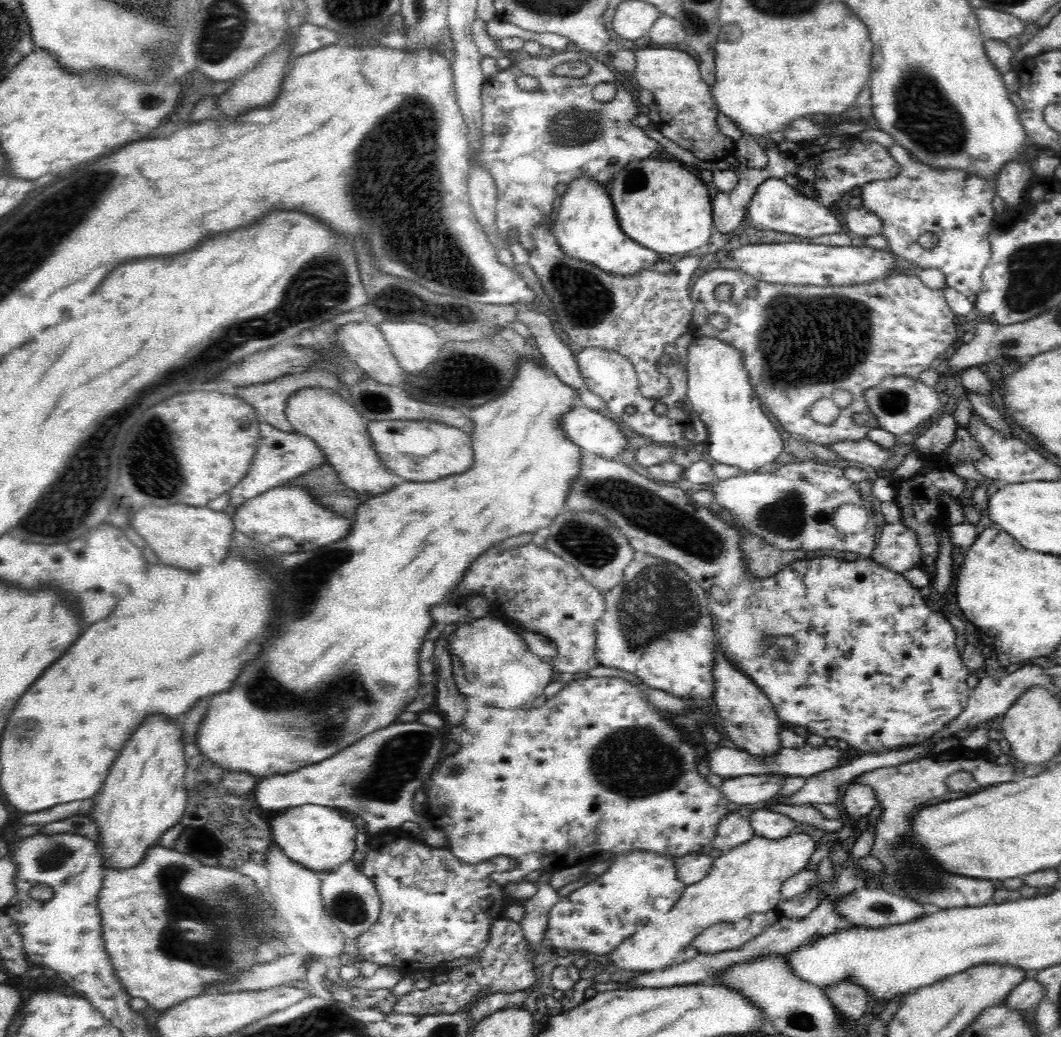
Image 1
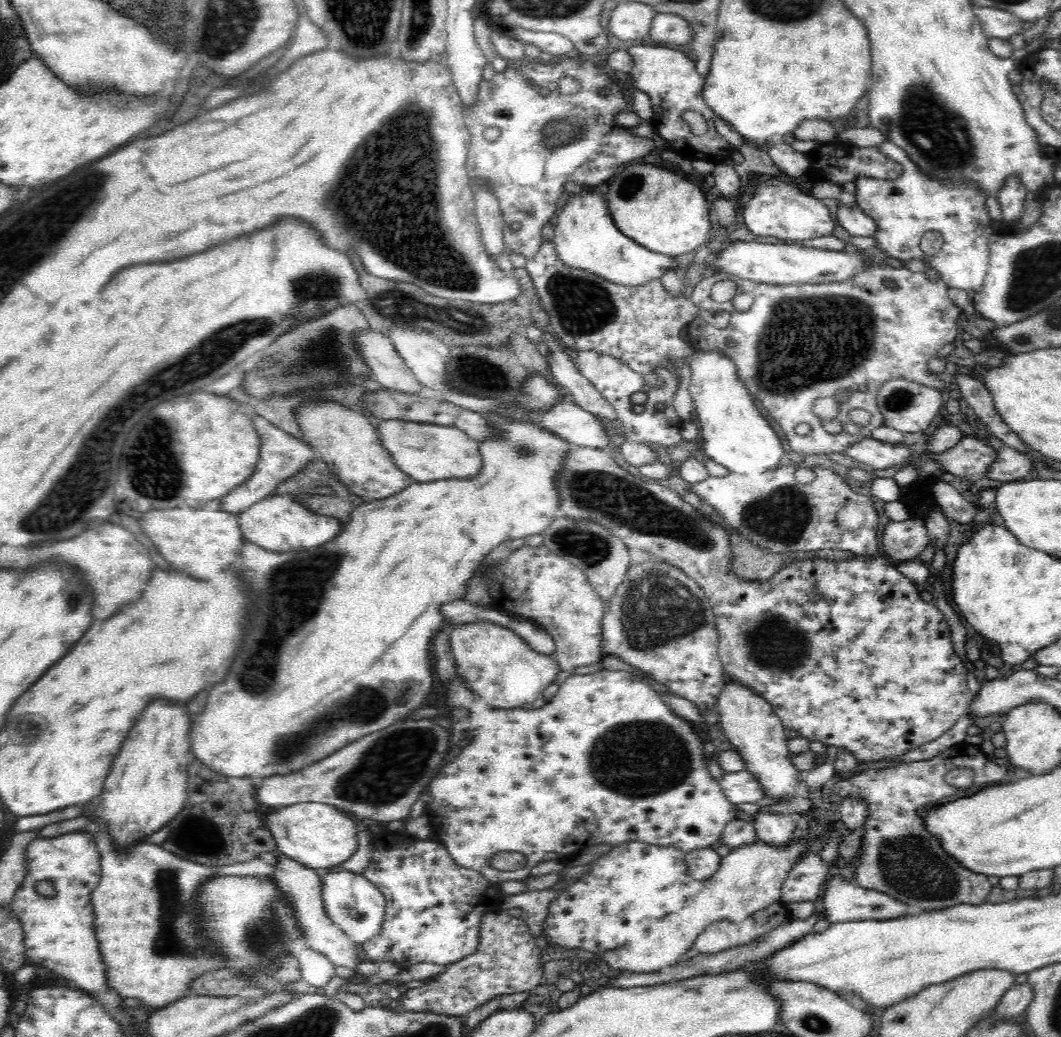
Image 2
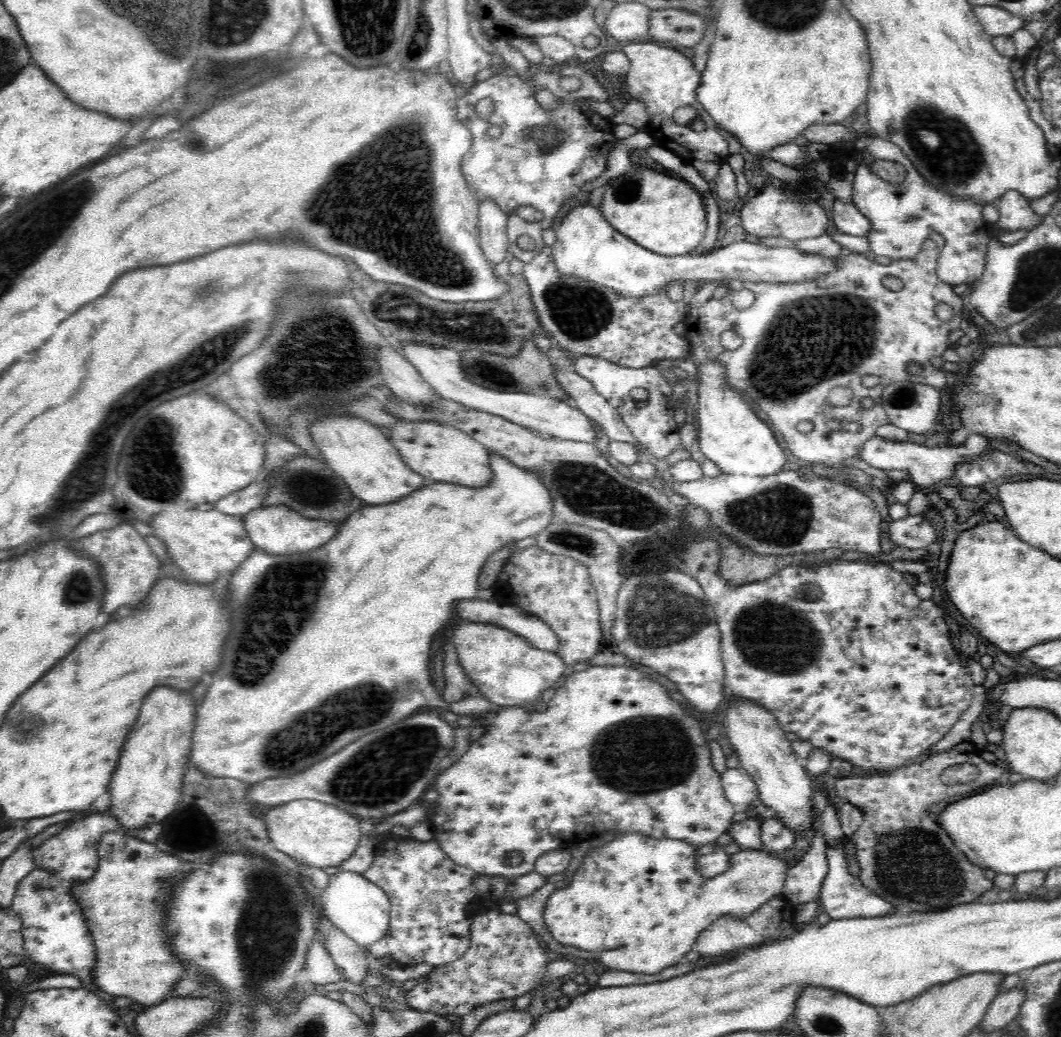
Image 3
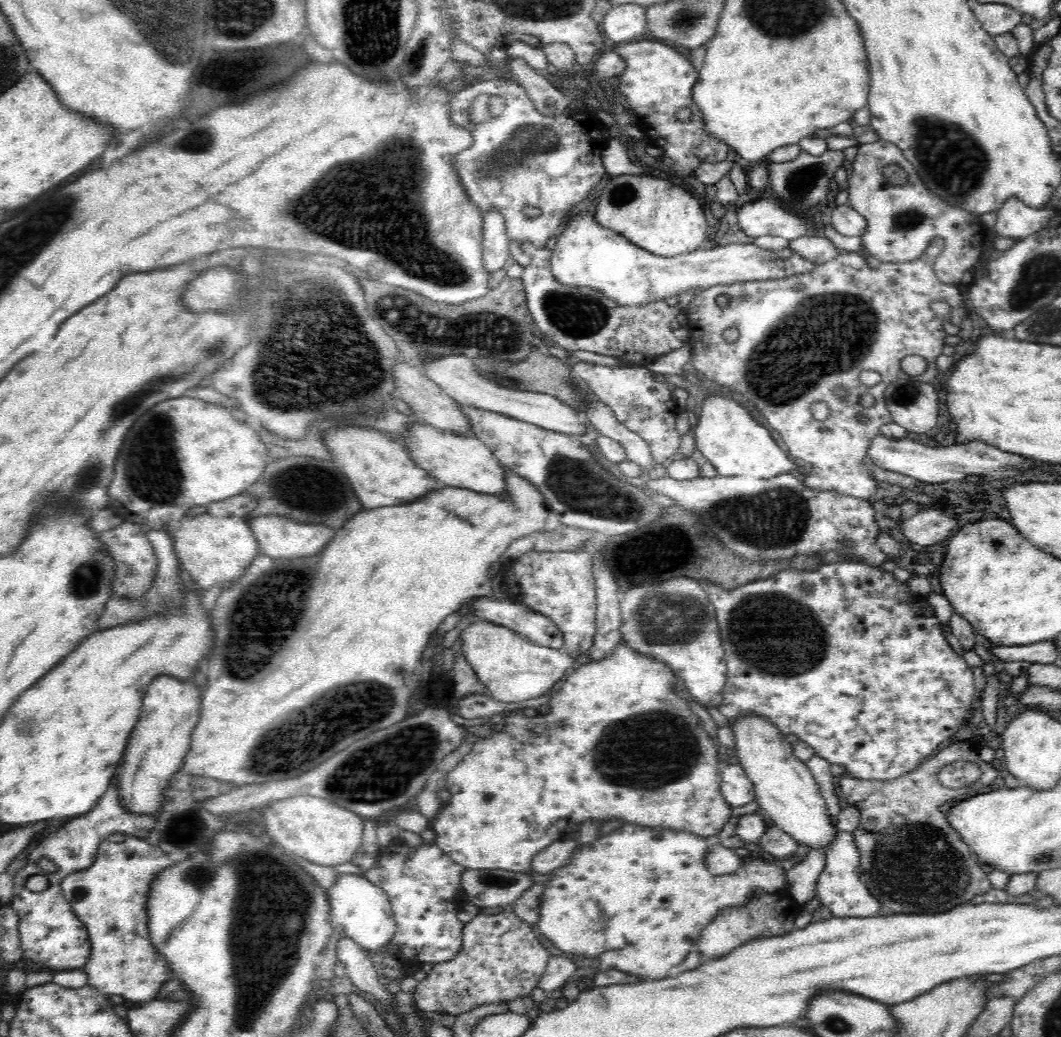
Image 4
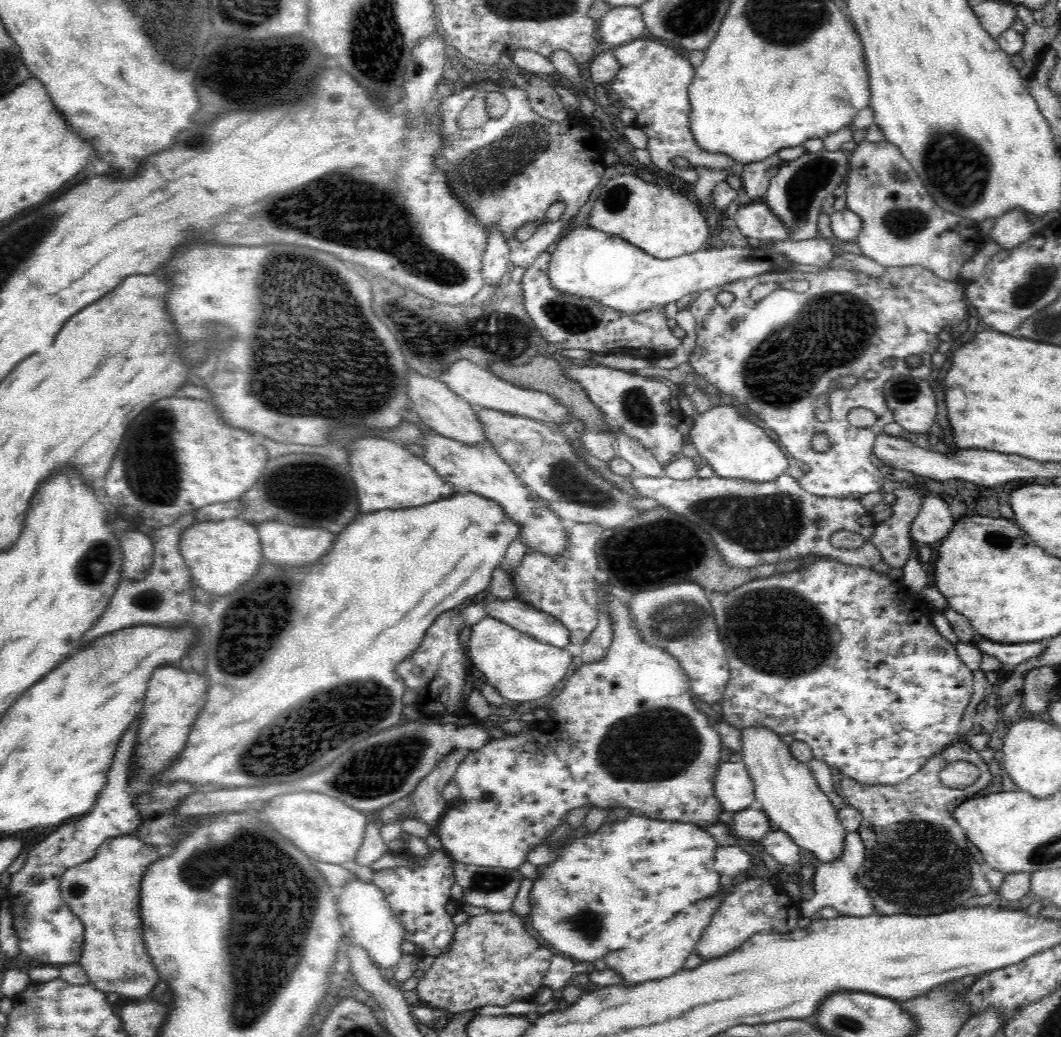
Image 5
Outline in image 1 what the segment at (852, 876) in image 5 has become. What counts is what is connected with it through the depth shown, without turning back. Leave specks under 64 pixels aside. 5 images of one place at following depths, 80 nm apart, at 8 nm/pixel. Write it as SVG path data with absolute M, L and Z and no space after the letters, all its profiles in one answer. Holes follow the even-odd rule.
M857 888L834 905L835 913L850 924L886 926L910 922L926 915L922 906L887 889Z

